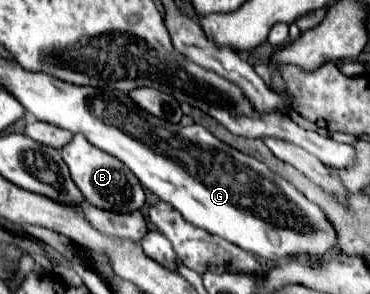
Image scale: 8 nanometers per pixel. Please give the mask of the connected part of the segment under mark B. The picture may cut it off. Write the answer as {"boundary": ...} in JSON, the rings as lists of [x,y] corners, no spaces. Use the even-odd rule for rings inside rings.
{"boundary":[[[75,134],[73,140],[65,144],[65,148],[61,148],[61,156],[71,170],[73,182],[79,186],[89,204],[111,212],[131,212],[139,210],[145,204],[145,192],[137,176],[133,176],[133,172],[129,172],[129,168],[125,168],[121,160],[95,148],[81,134]]]}

